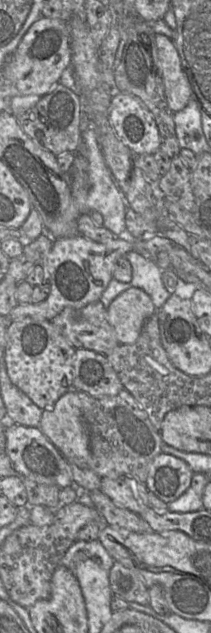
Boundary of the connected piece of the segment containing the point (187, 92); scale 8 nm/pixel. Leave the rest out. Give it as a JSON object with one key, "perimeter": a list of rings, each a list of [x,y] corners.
{"perimeter":[[[156,33],[155,43],[158,69],[163,80],[165,97],[169,108],[175,113],[186,107],[194,92],[182,68],[181,59],[173,40]]]}

